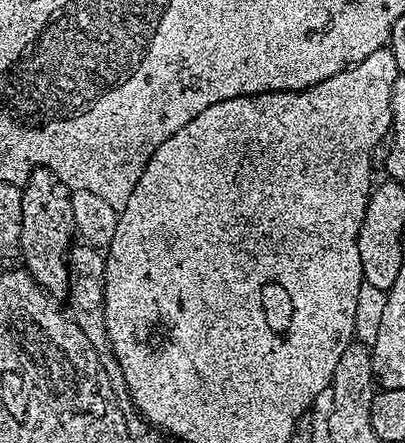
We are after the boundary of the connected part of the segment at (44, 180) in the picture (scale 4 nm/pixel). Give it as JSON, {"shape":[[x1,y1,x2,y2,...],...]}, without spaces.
{"shape":[[38,171,27,182,23,192,22,223,25,269,41,288,55,297,62,297,62,294,65,296,70,287,70,269,68,266,72,247,70,234,74,235,76,228,70,195,66,193,64,183,55,180,44,171]]}

